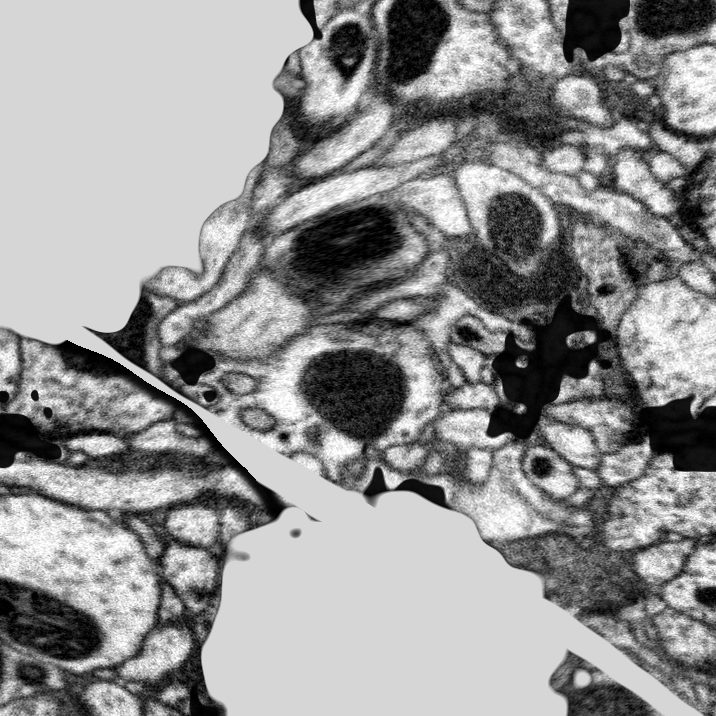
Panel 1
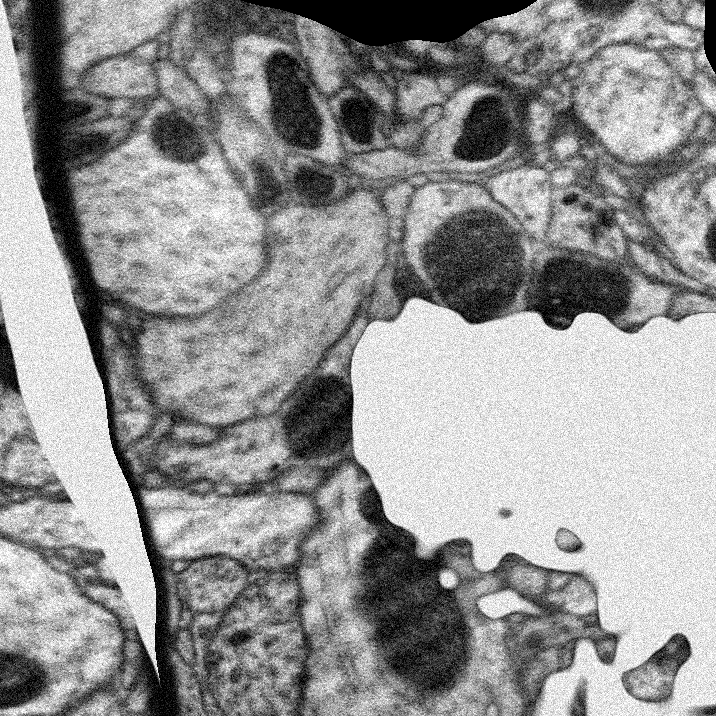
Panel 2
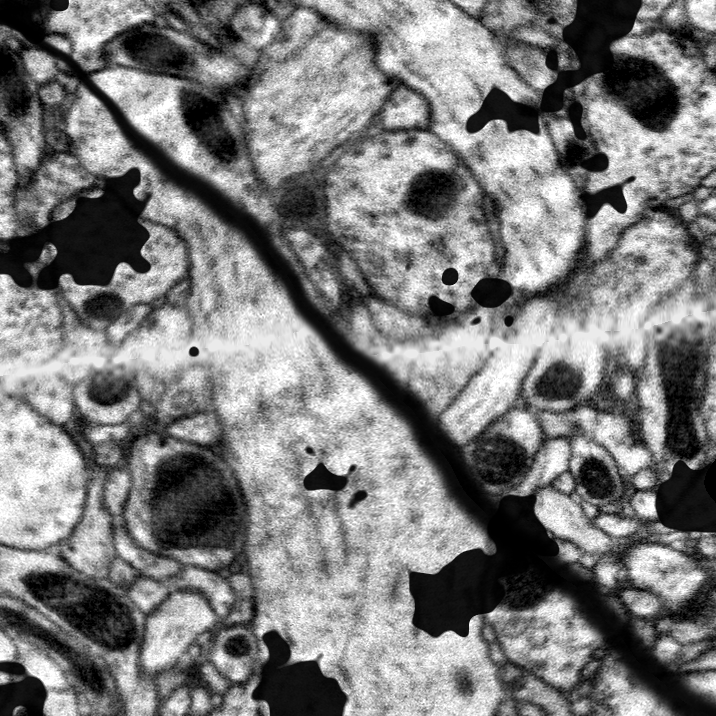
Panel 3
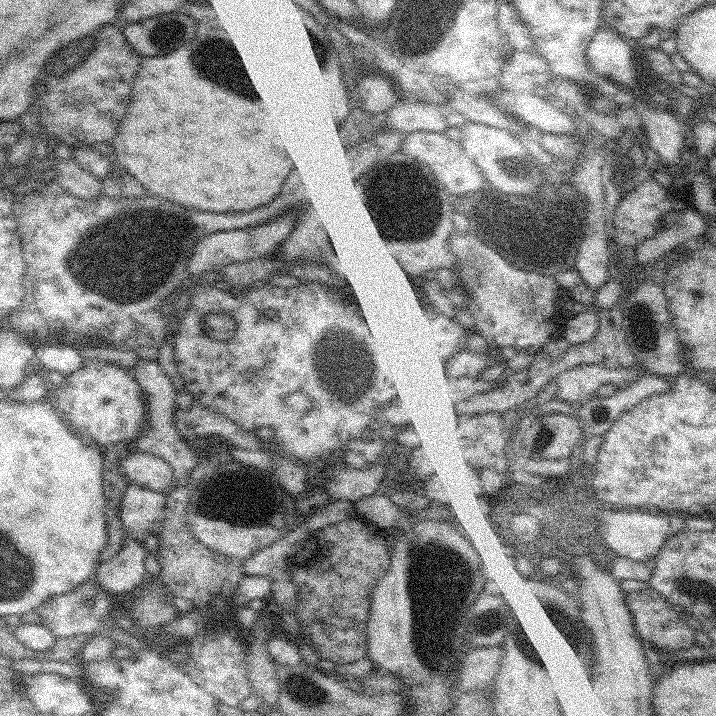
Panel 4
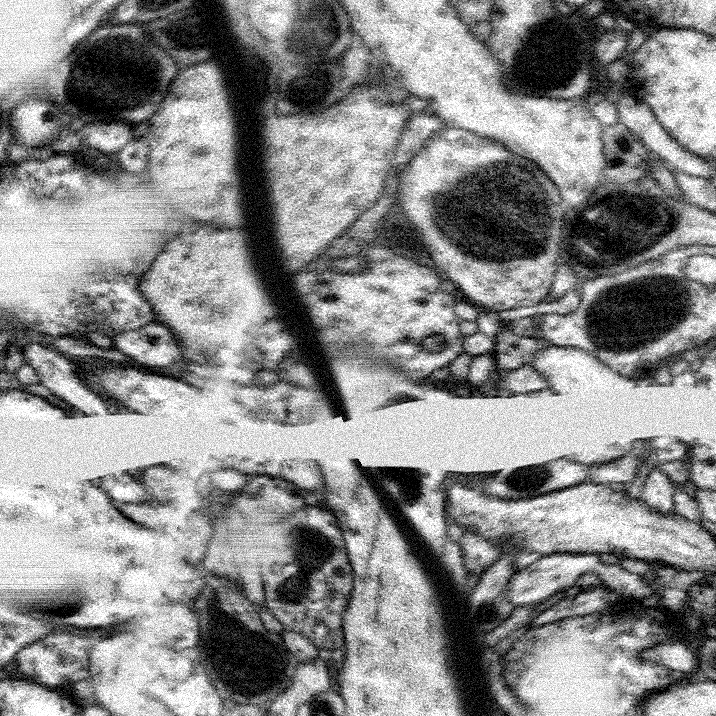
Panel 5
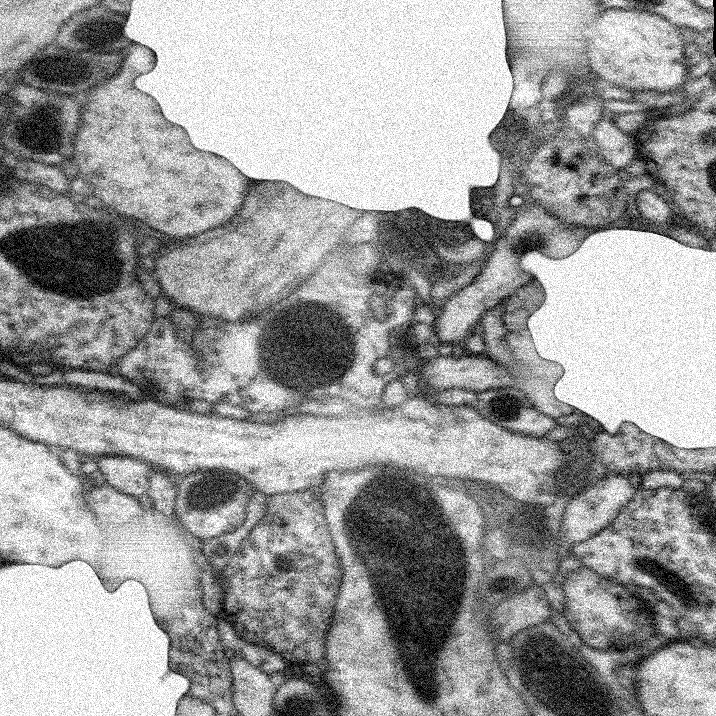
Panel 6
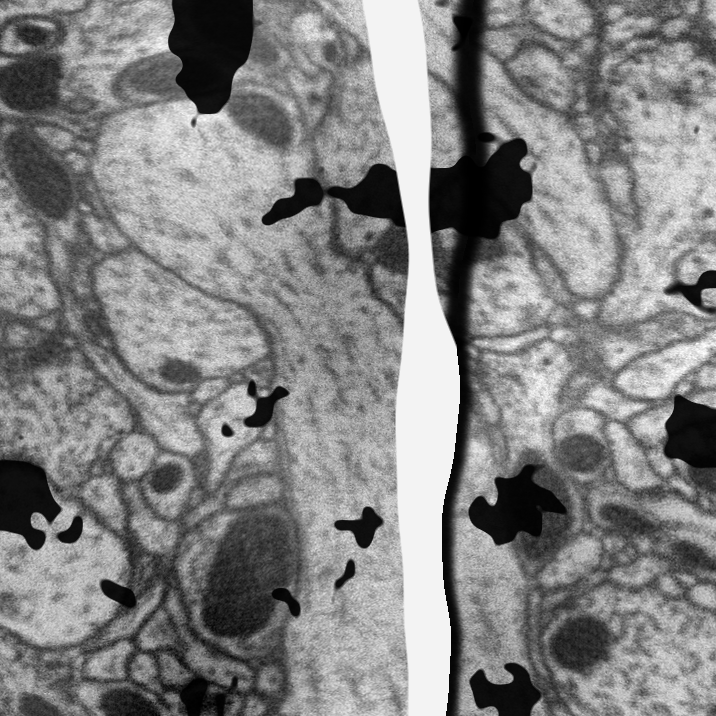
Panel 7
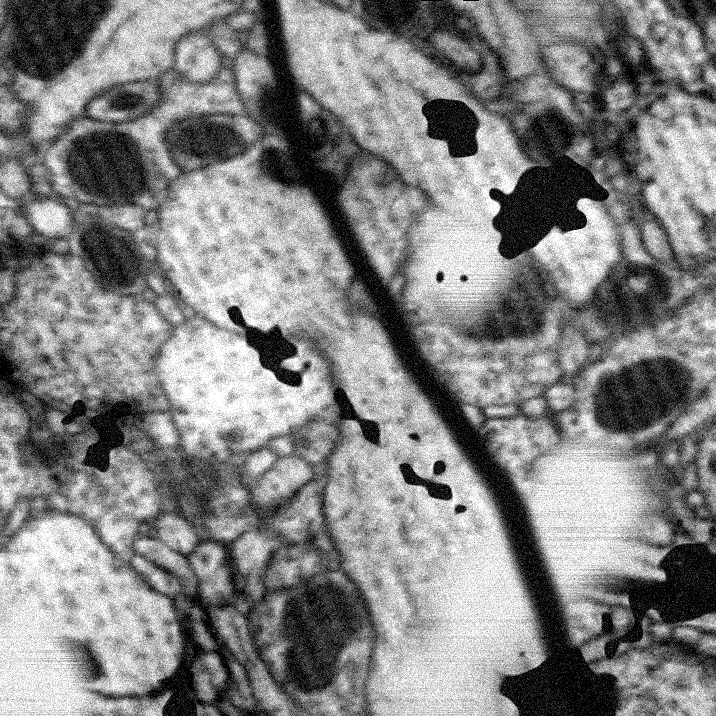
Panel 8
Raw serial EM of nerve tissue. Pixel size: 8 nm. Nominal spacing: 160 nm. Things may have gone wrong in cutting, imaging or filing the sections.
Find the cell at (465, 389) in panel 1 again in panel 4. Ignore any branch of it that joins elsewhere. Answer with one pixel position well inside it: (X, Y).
(463, 365)

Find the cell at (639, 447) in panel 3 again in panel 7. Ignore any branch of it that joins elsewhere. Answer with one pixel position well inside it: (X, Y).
(608, 401)

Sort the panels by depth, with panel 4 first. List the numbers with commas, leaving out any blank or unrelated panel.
4, 1, 6, 2, 5, 8, 7, 3

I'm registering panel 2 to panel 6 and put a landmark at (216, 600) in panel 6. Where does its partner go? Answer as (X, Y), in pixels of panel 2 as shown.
(209, 677)

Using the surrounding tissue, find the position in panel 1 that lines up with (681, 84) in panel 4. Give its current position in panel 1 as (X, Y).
(663, 118)

